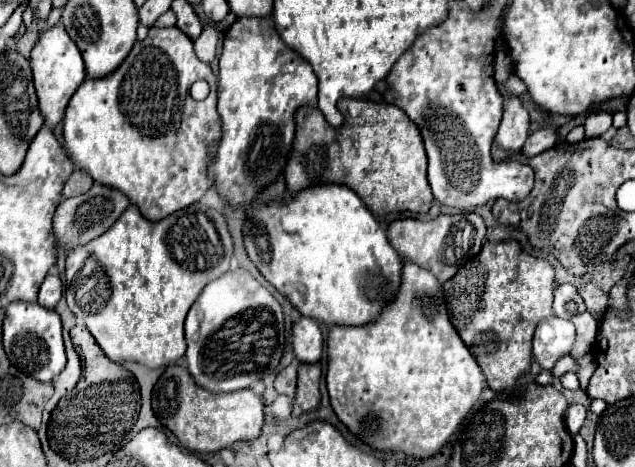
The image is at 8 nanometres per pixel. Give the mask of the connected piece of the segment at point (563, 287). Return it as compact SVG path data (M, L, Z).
M557 284L555 288L555 302L553 302L553 312L559 318L571 320L573 316L585 312L585 304L583 298L579 296L579 292L575 290L573 284Z

